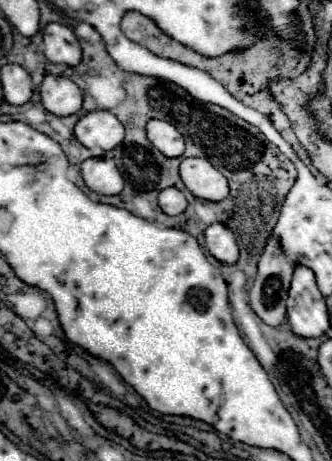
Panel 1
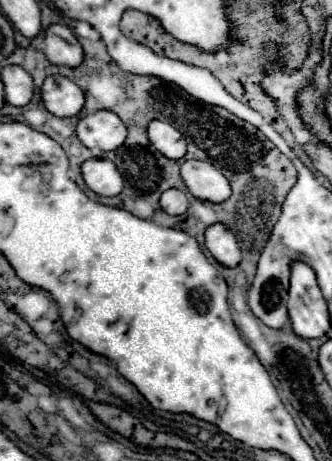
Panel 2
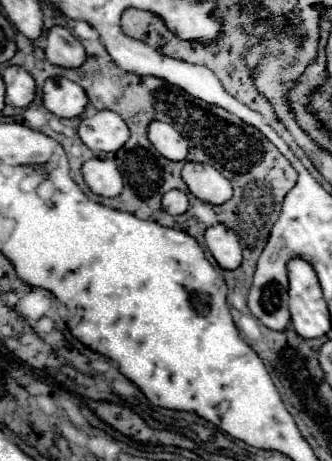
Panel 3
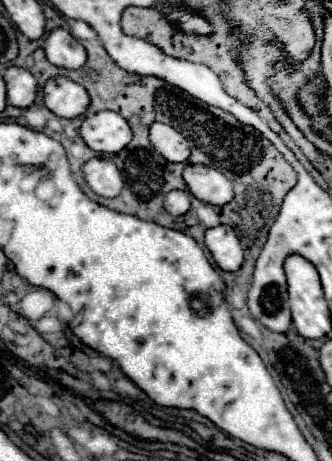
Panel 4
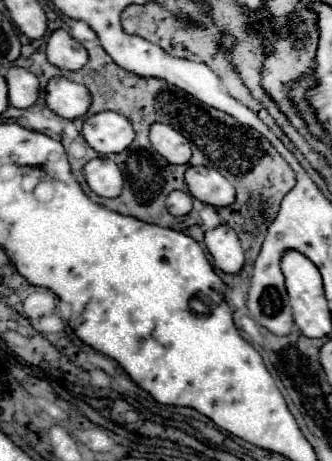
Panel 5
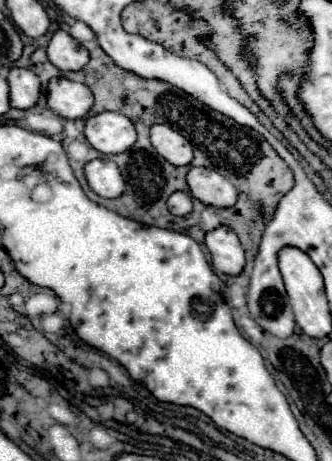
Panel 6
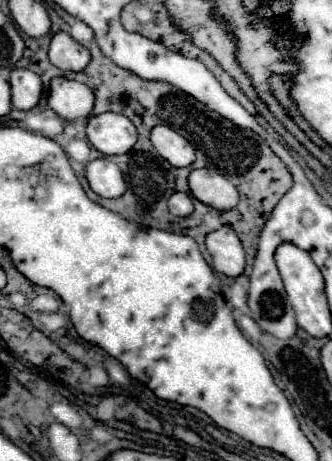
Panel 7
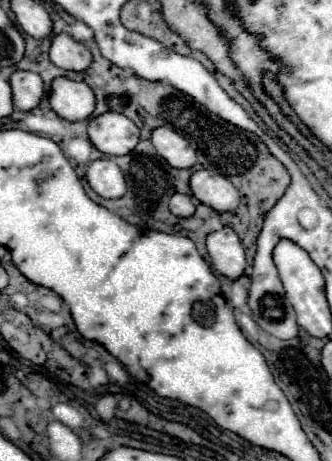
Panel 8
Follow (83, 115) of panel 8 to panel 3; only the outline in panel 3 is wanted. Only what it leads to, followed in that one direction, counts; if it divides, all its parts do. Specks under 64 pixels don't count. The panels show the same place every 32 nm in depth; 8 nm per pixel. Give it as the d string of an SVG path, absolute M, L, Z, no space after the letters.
M64 76L48 78L44 88L44 106L60 116L60 118L74 118L80 116L86 106L86 92L72 80Z

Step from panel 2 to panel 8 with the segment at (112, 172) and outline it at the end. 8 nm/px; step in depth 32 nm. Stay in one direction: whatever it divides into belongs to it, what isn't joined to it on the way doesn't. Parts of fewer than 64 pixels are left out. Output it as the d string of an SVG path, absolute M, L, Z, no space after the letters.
M100 158L88 164L86 180L90 188L102 198L120 198L126 192L126 180L118 164L110 158Z

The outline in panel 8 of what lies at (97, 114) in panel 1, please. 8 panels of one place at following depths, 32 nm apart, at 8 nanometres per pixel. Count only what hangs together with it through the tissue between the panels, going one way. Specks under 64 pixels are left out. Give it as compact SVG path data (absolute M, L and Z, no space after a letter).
M106 112L90 120L90 142L106 156L128 154L140 140L140 132L132 120L118 112Z

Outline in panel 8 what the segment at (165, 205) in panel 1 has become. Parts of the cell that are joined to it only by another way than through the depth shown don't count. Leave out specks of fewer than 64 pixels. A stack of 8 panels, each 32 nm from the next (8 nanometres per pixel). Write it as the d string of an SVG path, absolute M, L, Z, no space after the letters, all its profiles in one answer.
M174 194L172 200L170 200L170 212L174 216L182 216L182 218L188 218L194 214L194 204L192 204L192 198L186 196L186 194Z

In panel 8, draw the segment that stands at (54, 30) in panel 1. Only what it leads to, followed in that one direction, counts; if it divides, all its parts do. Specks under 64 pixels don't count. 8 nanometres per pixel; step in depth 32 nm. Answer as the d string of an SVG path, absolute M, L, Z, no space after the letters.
M58 34L58 36L52 38L50 60L52 60L52 64L56 64L62 70L82 72L90 66L92 54L84 44L76 42L72 36Z

